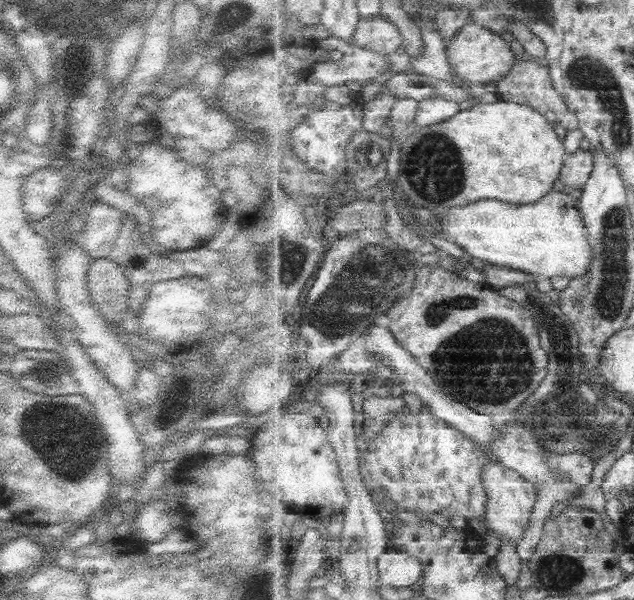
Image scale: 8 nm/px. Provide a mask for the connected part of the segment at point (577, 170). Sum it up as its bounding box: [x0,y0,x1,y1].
[561,147,596,190]

